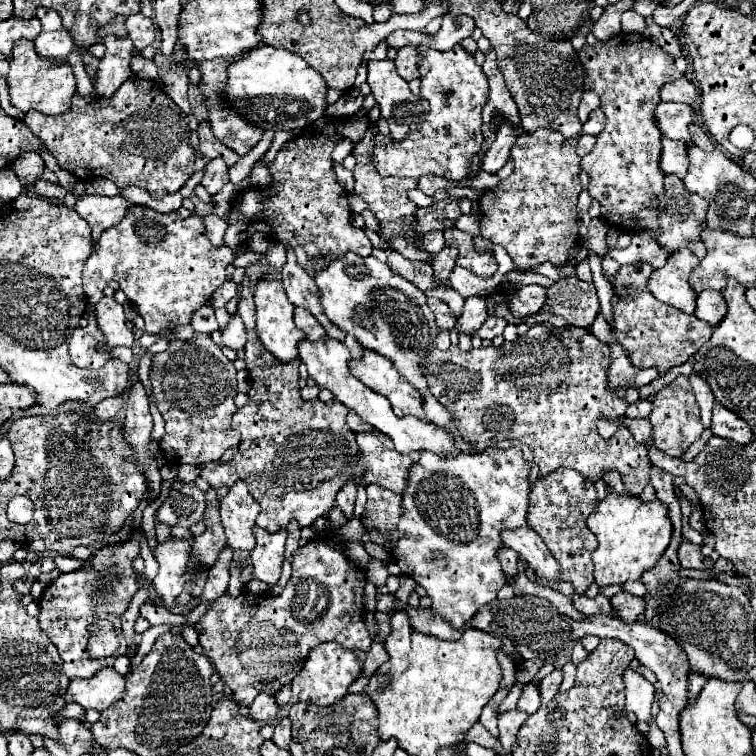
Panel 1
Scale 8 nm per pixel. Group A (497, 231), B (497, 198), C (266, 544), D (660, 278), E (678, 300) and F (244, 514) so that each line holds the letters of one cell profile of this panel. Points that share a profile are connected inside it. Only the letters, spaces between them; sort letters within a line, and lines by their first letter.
A B
C
D E
F

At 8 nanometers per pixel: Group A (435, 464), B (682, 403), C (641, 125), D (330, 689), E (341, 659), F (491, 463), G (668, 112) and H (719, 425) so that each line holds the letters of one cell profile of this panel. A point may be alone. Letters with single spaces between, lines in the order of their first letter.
A F
B
C
D E
G
H

